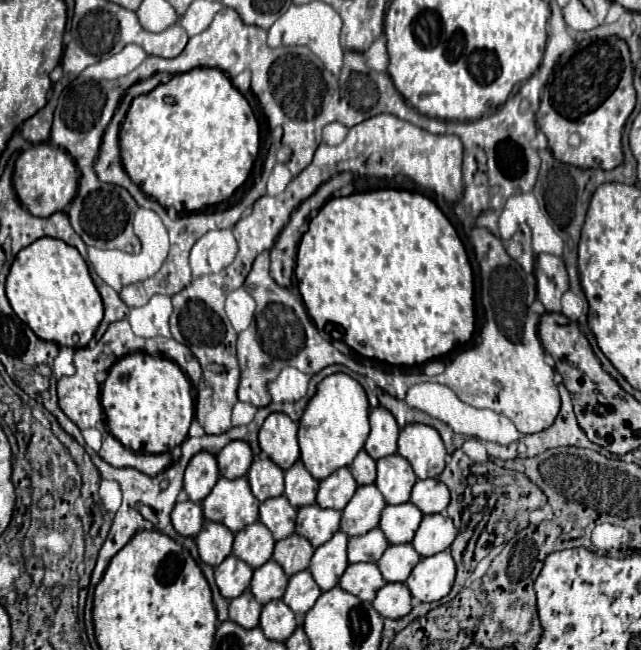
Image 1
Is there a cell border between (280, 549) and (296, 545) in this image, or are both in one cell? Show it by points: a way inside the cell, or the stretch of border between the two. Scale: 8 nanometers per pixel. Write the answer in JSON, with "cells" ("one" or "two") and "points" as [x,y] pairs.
{"cells":"one","points":[[285,552]]}

